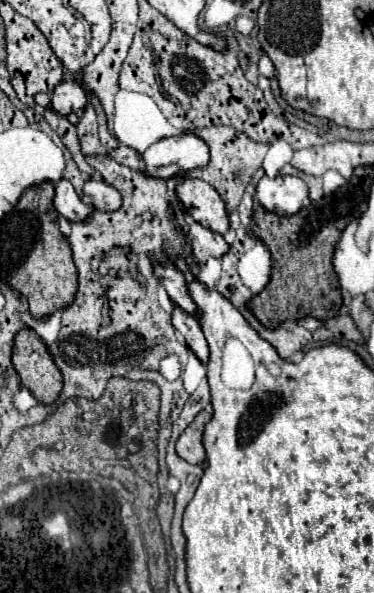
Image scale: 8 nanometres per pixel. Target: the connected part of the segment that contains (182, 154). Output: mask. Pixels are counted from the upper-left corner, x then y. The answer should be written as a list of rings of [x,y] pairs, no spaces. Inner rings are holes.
[[[182,133],[154,143],[142,159],[146,161],[148,175],[170,179],[184,175],[186,171],[206,167],[210,161],[210,149],[198,135]]]

